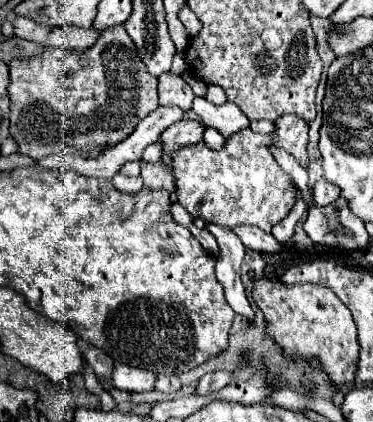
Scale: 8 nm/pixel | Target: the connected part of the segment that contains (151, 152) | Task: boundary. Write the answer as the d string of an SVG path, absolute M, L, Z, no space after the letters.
M160 141L148 146L142 154L142 159L146 162L160 162L162 156L162 143Z

